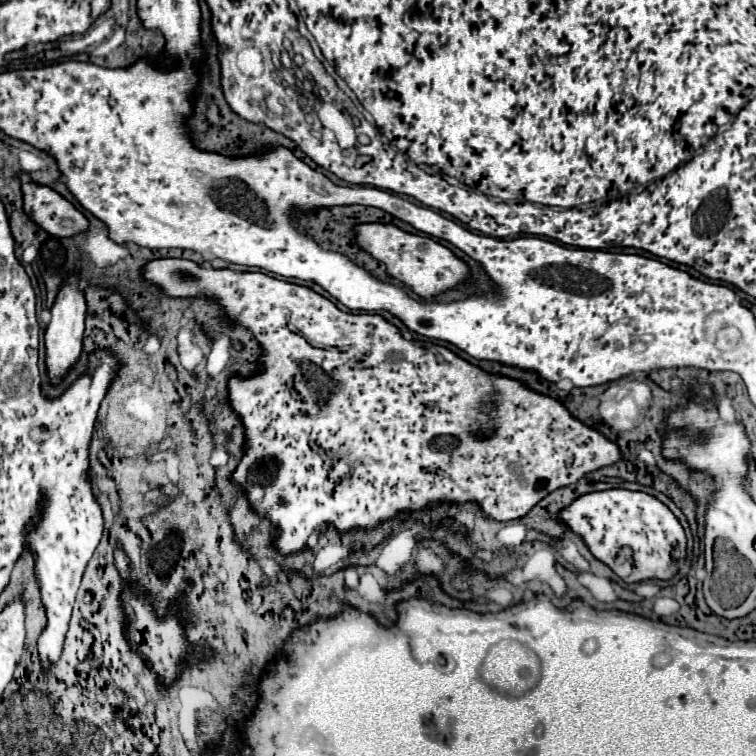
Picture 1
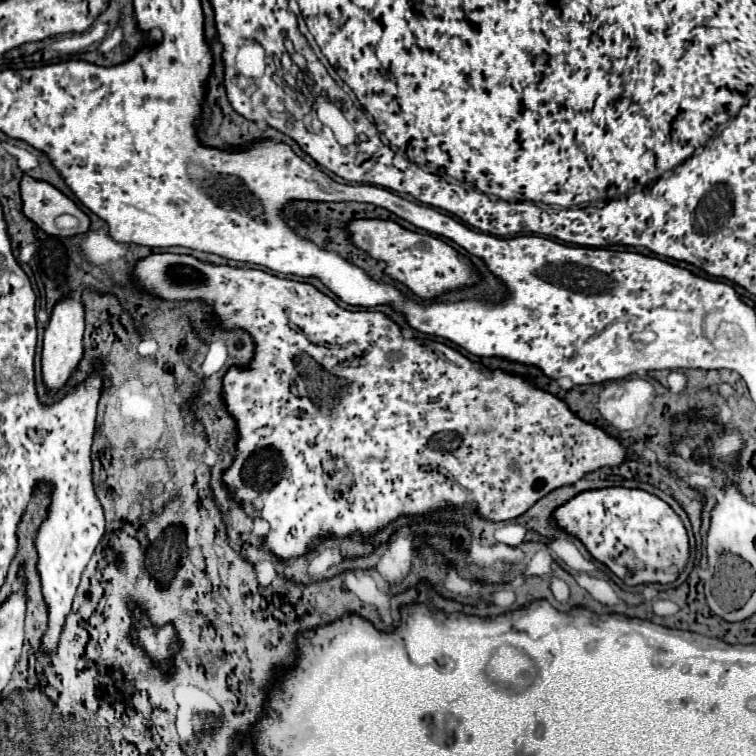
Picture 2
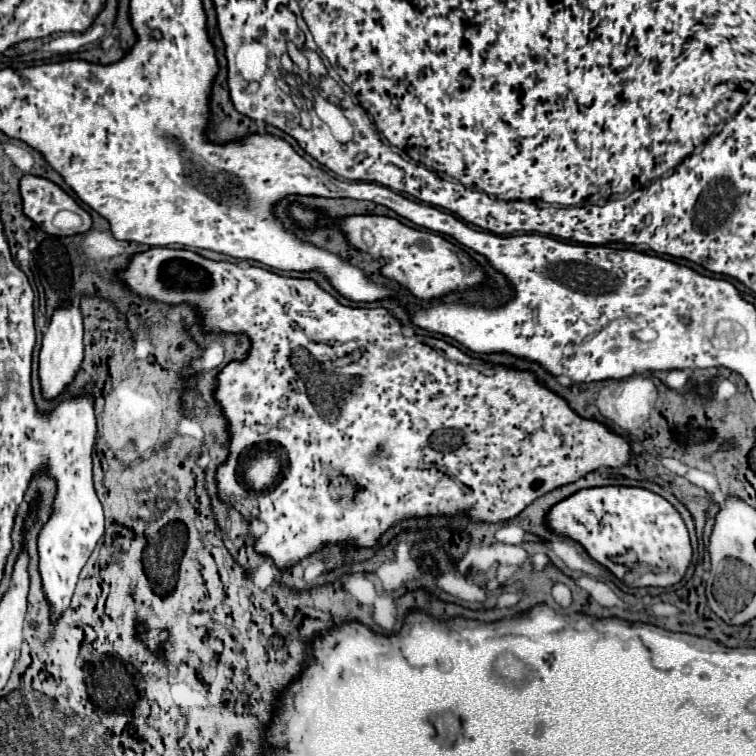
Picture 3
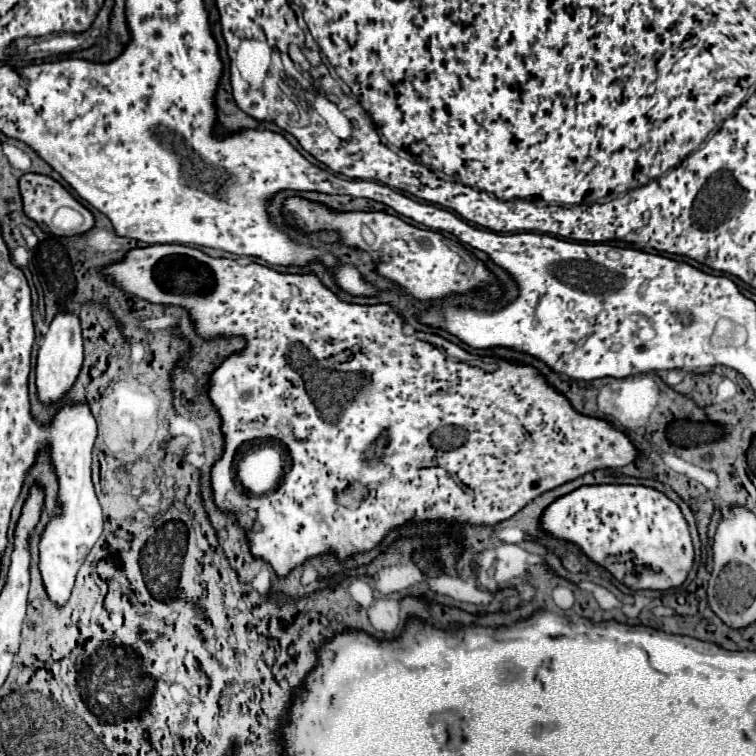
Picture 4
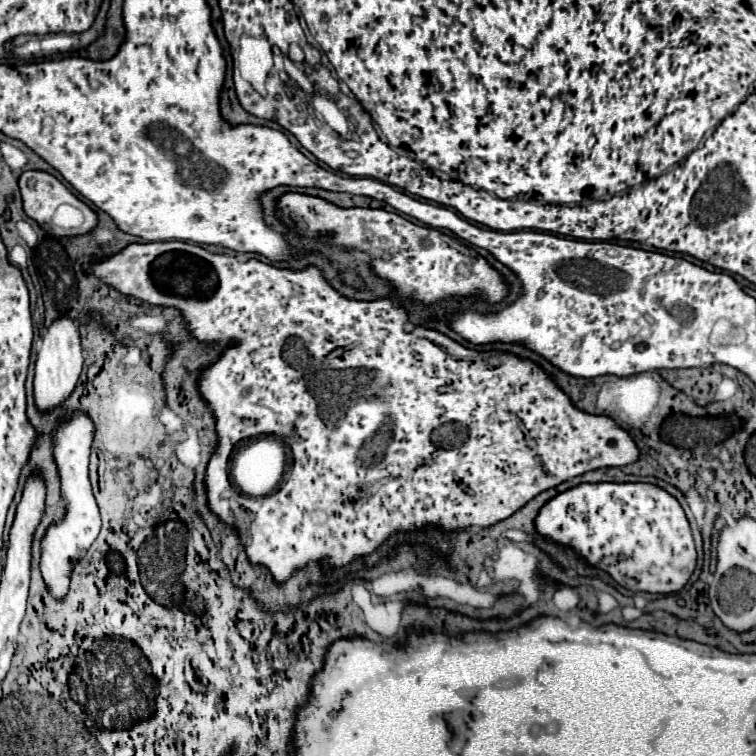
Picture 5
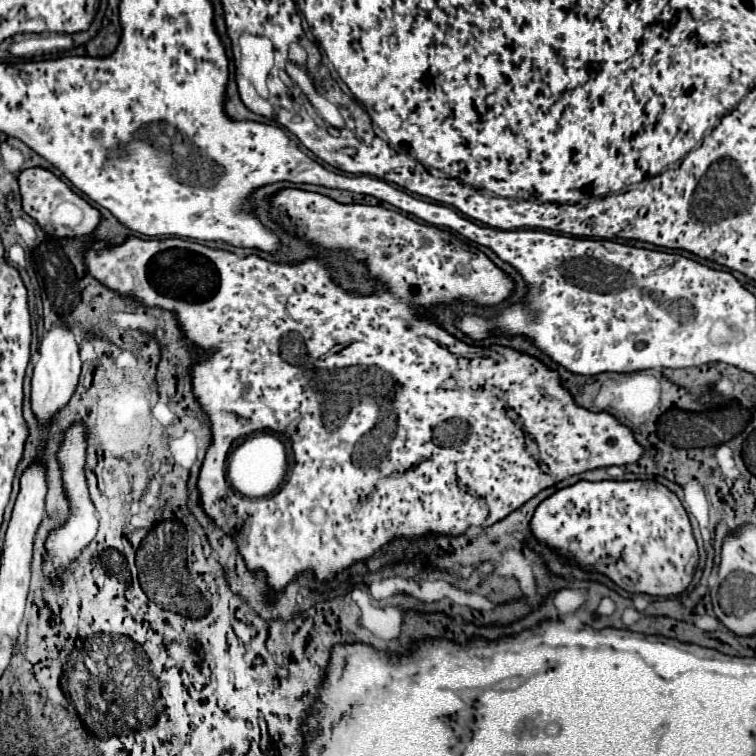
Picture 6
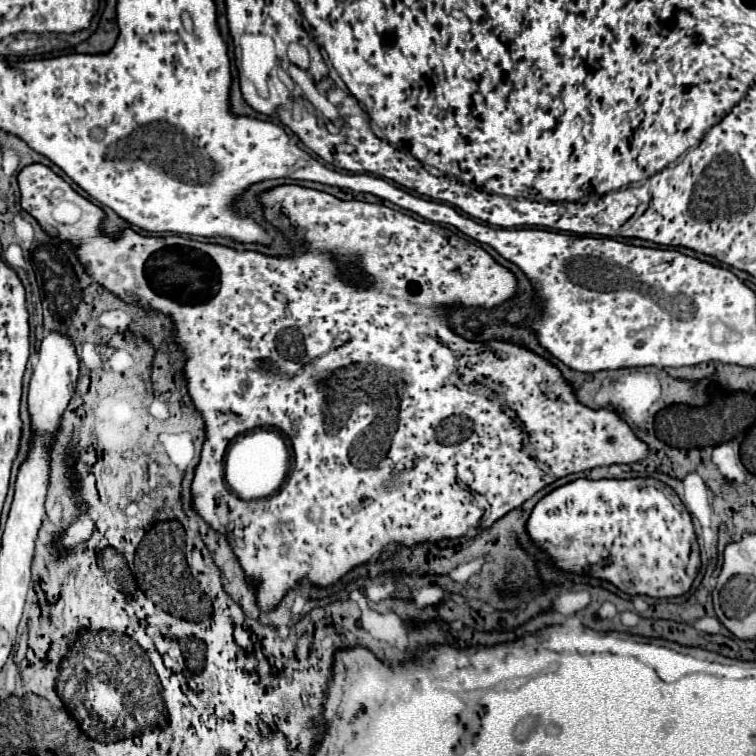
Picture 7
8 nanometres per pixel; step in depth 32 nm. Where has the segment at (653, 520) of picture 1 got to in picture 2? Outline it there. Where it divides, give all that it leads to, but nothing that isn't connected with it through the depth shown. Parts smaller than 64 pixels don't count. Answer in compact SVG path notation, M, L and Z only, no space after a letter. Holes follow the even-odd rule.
M604 488L582 492L554 512L554 522L580 538L590 554L628 586L646 582L670 584L690 556L686 528L680 518L664 500L644 490Z

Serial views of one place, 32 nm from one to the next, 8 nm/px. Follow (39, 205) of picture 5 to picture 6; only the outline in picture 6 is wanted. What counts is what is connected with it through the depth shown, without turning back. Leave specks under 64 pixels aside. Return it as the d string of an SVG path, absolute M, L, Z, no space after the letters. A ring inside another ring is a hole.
M44 168L24 170L24 172L20 172L20 176L18 176L18 184L20 184L20 194L22 194L22 208L24 208L24 212L26 212L28 216L32 216L32 218L40 224L40 228L42 228L44 232L52 234L52 230L54 230L54 234L60 236L60 238L76 238L76 236L90 236L90 234L96 230L96 224L98 224L98 220L100 220L98 210L92 208L84 198L80 198L78 194L74 194L74 192L68 188L68 184L64 184L64 182L62 182L58 176L54 176L52 172L44 170ZM60 202L72 202L72 204L76 204L78 208L82 208L84 220L82 220L80 226L76 226L76 228L54 228L54 226L52 226L52 212L54 212L54 206L58 206Z

